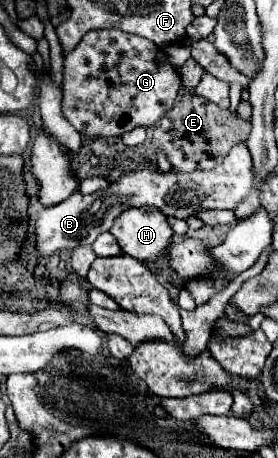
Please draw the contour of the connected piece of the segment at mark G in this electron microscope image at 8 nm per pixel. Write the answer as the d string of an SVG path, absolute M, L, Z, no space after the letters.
M114 28L90 30L82 36L78 46L70 54L64 54L62 114L82 136L116 138L138 126L154 126L162 118L162 114L166 114L166 110L174 106L178 90L180 76L170 66L170 62L166 62L162 48L136 34L126 34Z

